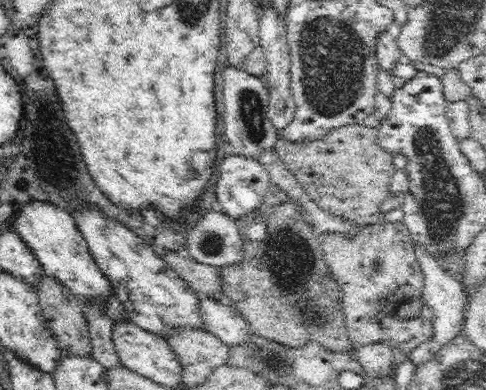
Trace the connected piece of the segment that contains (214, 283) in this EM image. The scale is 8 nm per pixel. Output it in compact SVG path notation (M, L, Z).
M174 250L162 251L161 259L199 295L206 294L218 298L222 294L220 270L212 265L206 265L179 257Z

